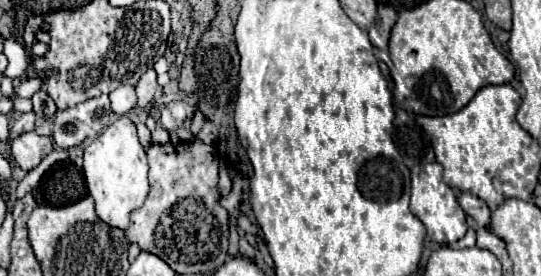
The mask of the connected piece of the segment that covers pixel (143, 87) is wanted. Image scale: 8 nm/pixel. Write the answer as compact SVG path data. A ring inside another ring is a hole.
M148 68L142 78L138 80L136 84L136 94L138 94L138 106L140 108L146 108L152 100L154 100L154 94L158 90L158 82L156 82L156 72L152 68Z

